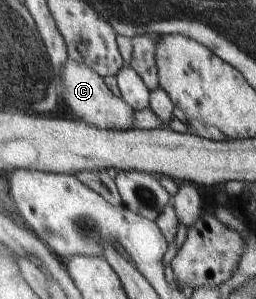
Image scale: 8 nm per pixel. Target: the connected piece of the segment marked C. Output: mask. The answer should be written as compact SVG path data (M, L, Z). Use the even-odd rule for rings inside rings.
M68 58L60 72L60 84L62 85L61 100L77 118L102 129L134 128L134 108L127 104L122 96L117 96L108 84L105 84L103 77L88 64Z

